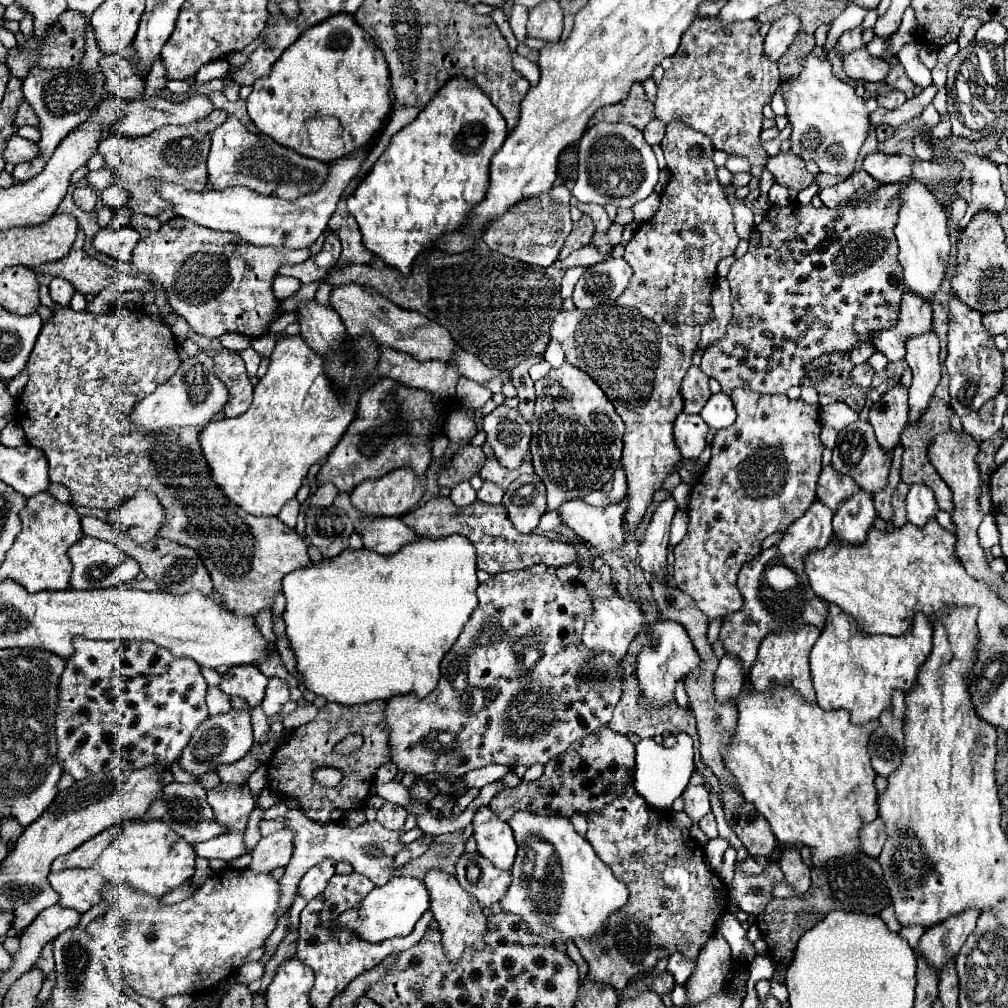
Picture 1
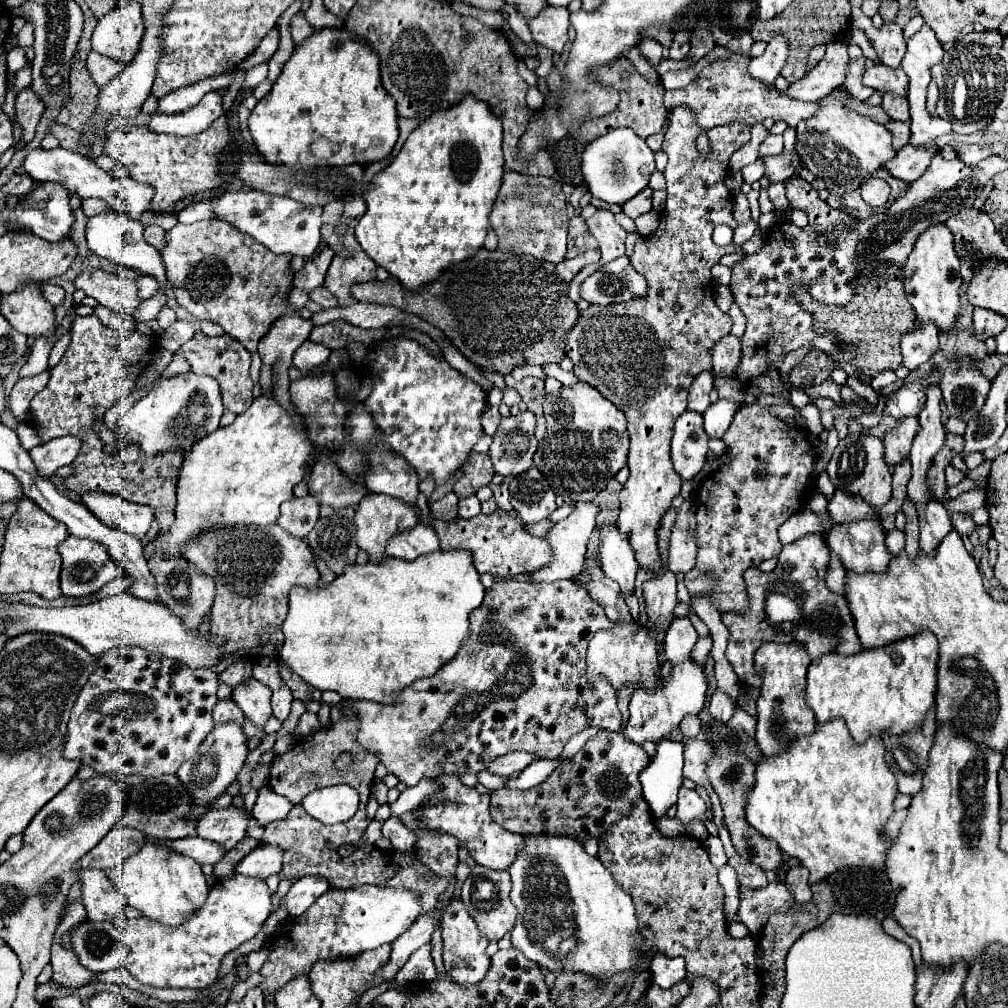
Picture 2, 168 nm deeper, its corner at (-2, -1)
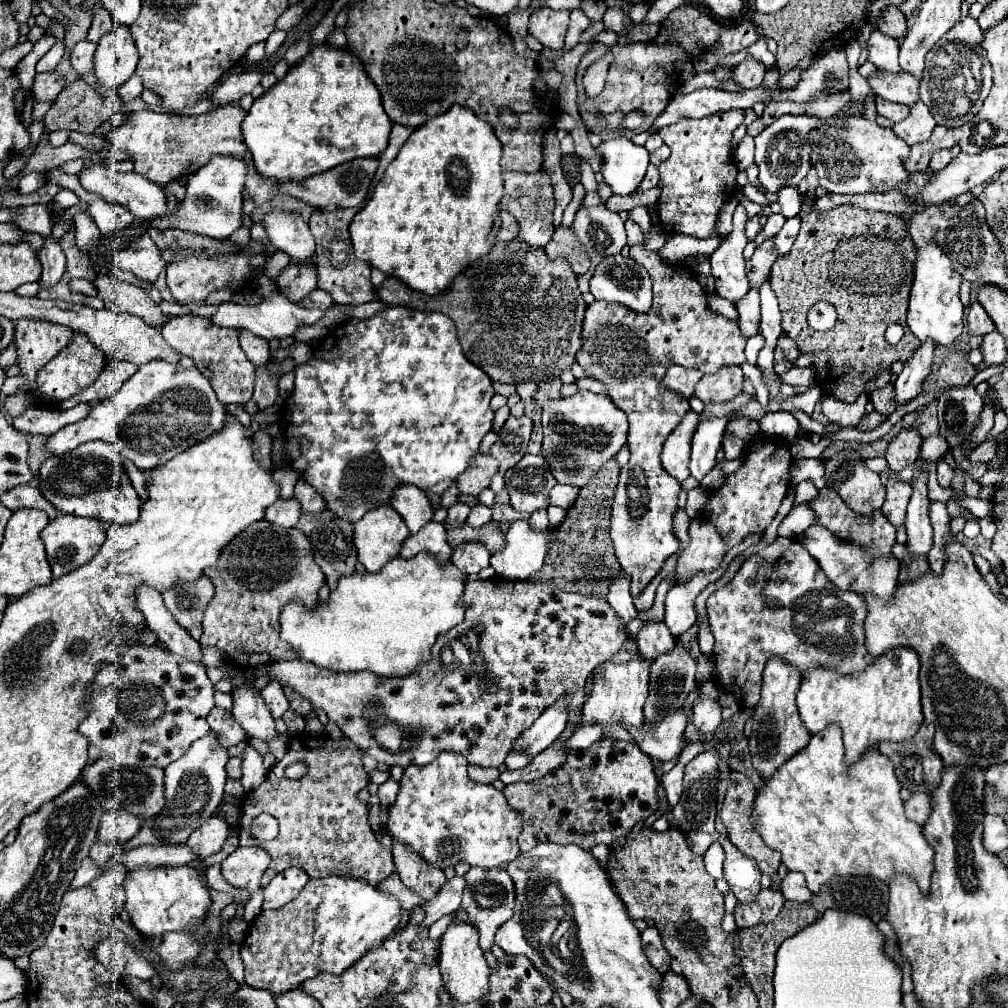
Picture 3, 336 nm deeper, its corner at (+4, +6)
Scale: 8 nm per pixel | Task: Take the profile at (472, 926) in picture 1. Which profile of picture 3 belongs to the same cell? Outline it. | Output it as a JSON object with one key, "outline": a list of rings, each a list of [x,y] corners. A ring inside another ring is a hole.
{"outline":[[[451,922],[447,932],[441,938],[441,950],[439,950],[439,970],[443,976],[445,990],[451,994],[455,1002],[467,1004],[479,1000],[489,990],[489,966],[487,960],[479,948],[479,932],[473,926],[463,926],[459,922]]]}

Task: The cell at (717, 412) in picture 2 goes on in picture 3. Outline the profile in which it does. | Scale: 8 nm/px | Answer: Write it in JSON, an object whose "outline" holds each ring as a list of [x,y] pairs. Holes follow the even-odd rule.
{"outline":[[[711,418],[701,422],[697,432],[693,434],[693,452],[691,452],[689,470],[699,484],[703,476],[715,468],[715,454],[721,448],[725,426],[727,418]]]}

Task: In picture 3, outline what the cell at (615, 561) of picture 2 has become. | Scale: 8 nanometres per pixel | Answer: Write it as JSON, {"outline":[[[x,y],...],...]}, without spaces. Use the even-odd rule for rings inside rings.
{"outline":[[[621,572],[621,576],[615,580],[615,584],[611,584],[611,590],[607,594],[607,602],[611,604],[611,608],[617,612],[621,626],[627,632],[627,626],[631,620],[635,620],[639,616],[639,612],[633,606],[633,598],[629,592],[629,582],[627,576]]]}

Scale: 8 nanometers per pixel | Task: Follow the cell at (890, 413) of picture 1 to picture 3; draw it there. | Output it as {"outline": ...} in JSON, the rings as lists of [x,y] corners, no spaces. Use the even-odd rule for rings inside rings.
{"outline":[[[913,428],[909,430],[903,430],[887,448],[887,454],[885,454],[885,460],[889,464],[891,470],[899,472],[903,470],[905,466],[911,466],[917,462],[919,458],[919,448],[923,444],[923,438],[919,432],[915,432]]]}

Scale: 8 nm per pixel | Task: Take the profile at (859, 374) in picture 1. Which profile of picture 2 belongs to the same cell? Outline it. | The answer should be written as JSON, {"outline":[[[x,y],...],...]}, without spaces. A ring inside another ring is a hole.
{"outline":[[[827,379],[823,385],[817,385],[817,387],[807,389],[807,395],[809,395],[809,397],[813,397],[813,395],[829,397],[829,399],[833,399],[835,403],[839,403],[839,401],[841,401],[841,387],[843,387],[843,385],[837,385],[833,379]]]}

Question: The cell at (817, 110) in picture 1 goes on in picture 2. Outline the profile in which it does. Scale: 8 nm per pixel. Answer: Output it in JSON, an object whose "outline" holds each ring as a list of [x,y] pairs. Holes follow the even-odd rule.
{"outline":[[[837,87],[827,97],[821,97],[817,113],[813,113],[809,119],[799,121],[797,125],[797,153],[803,161],[803,165],[817,177],[821,177],[827,183],[829,193],[845,195],[873,175],[879,167],[883,167],[893,155],[891,147],[891,133],[885,129],[885,125],[875,123],[867,115],[861,115],[853,111],[847,105],[847,99],[851,95],[847,89]]]}

